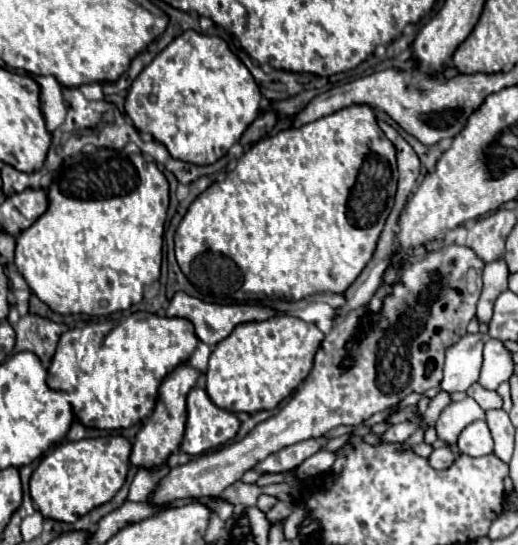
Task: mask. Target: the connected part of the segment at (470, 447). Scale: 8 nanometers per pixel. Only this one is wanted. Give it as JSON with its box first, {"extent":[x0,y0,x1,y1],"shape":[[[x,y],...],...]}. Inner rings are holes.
{"extent":[457,422,493,456],"shape":[[[487,422],[469,424],[457,438],[457,446],[461,454],[467,456],[487,456],[493,452],[493,438],[487,428]]]}

